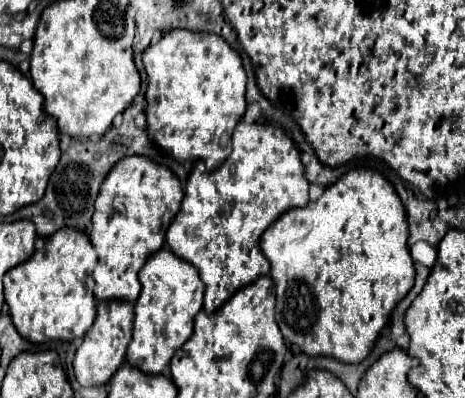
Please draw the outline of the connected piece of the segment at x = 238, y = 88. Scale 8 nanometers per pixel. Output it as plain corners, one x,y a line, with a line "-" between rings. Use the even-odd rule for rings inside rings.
171,30
157,44
149,46
143,54
143,66
147,72
147,134
149,138
167,150
177,162
185,162
189,158
199,158
207,164
209,170
219,166
227,154
231,154
231,134
235,124
245,114
245,86
247,74
243,70
239,54
227,46
223,38
211,32
191,32
191,30
-
227,136
227,142
221,144
221,138

